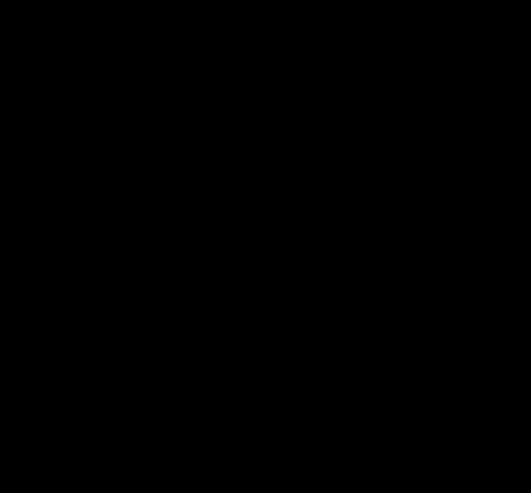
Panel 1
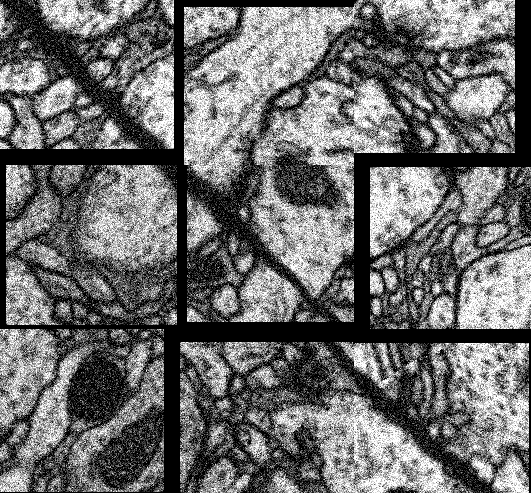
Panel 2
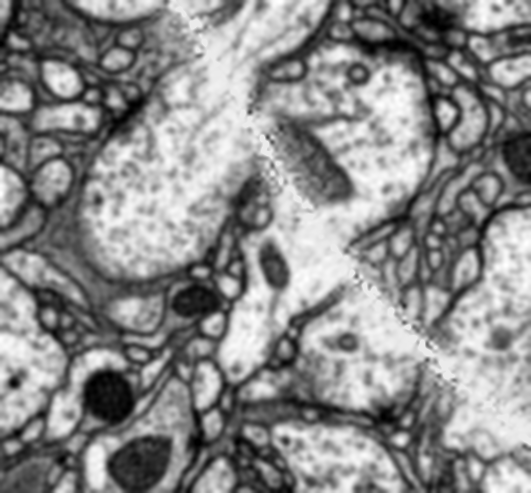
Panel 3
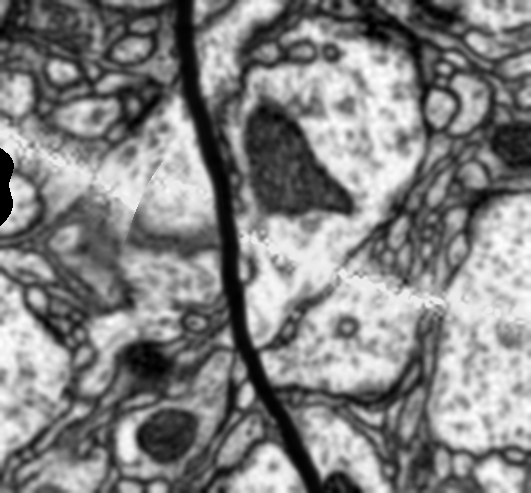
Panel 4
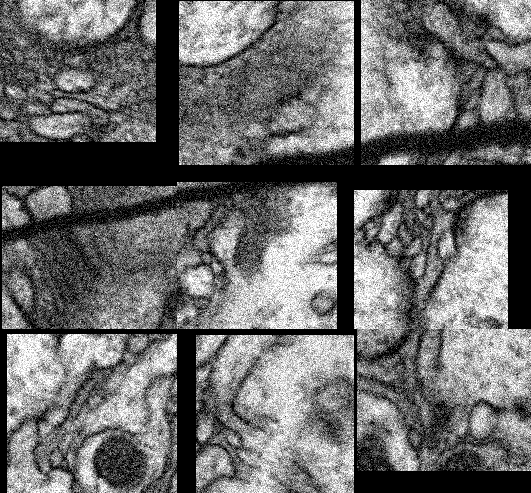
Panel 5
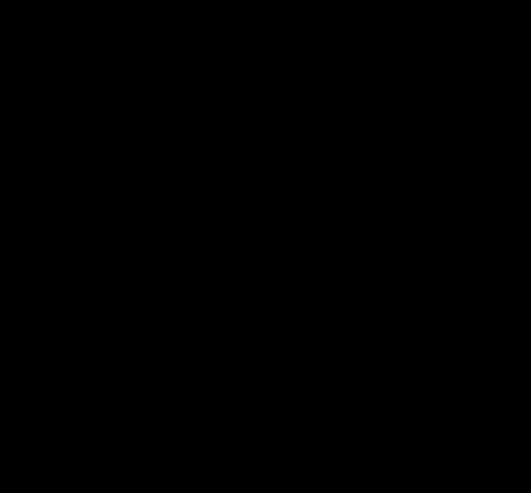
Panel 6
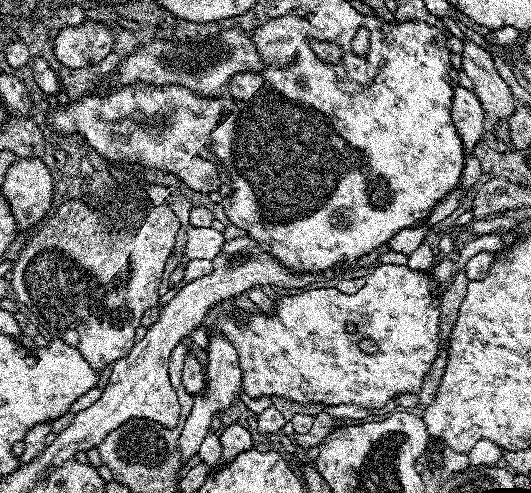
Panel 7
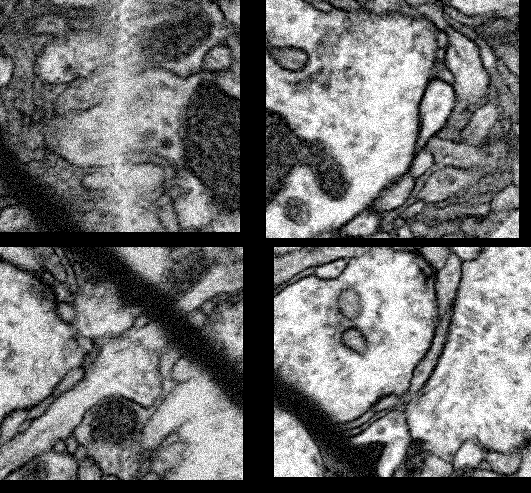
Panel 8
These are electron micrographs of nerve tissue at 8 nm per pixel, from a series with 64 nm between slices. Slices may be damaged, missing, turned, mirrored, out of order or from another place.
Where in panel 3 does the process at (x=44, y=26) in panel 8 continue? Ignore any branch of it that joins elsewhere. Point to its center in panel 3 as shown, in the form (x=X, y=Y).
(x=132, y=38)

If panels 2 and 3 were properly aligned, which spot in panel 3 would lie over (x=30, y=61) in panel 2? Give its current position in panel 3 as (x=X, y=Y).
(x=10, y=86)

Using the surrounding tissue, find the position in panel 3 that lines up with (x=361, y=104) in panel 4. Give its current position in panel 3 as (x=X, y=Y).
(x=381, y=109)

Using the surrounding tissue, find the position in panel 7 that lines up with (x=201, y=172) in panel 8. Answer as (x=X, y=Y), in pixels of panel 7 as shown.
(x=249, y=175)

